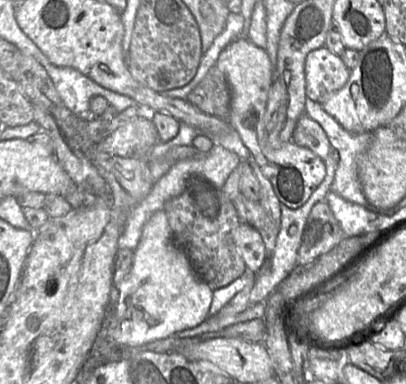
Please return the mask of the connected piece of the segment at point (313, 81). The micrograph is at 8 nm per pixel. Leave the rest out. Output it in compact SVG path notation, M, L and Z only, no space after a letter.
M326 46L308 53L305 61L307 98L320 104L344 87L351 70Z

